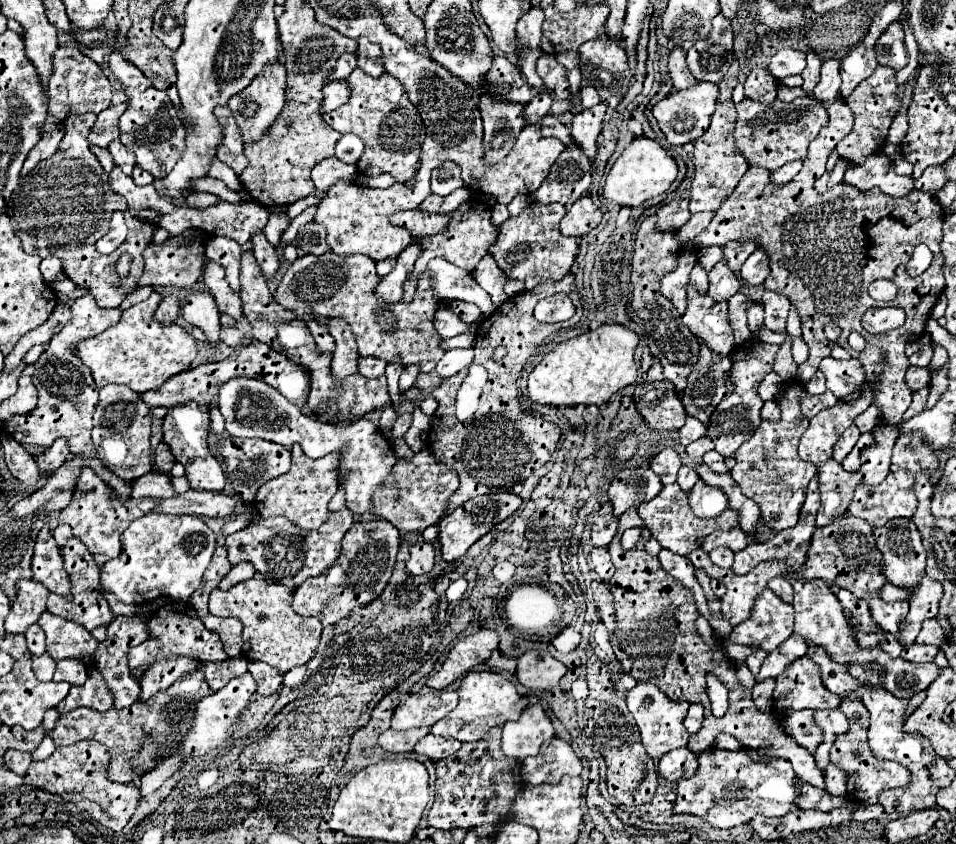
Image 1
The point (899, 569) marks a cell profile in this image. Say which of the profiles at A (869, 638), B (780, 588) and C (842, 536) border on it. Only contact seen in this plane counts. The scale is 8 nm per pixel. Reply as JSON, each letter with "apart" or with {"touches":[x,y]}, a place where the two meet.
{"A":"apart","B":"apart","C":{"touches":[881,553]}}

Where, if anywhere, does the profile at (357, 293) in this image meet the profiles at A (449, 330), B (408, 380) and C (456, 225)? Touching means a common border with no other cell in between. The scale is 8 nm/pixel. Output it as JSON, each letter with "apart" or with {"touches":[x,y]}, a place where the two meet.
{"A":{"touches":[433,323]},"B":{"touches":[414,364]},"C":{"touches":[415,289]}}

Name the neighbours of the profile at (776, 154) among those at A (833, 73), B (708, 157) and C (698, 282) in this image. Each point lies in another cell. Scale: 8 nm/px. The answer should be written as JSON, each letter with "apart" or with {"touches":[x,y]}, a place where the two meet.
{"A":{"touches":[816,97]},"B":{"touches":[734,137]},"C":"apart"}

